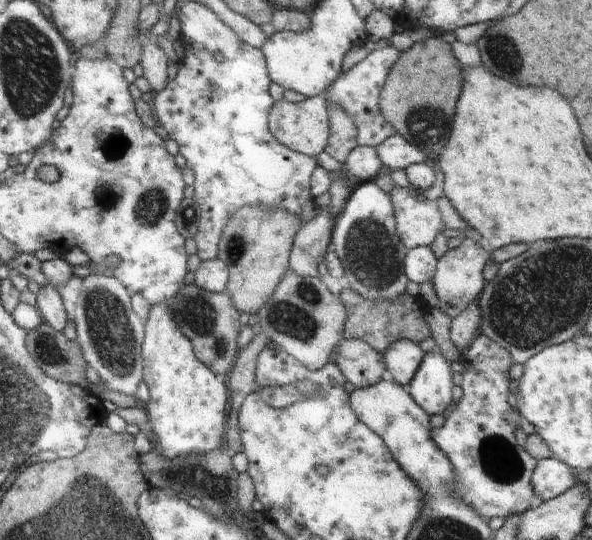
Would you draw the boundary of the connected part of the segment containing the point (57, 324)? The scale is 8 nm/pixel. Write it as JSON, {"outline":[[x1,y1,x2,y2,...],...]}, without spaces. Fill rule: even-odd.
{"outline":[[47,283,41,286,39,293,36,293,37,309,43,322,47,322,53,329,63,332,69,319,66,313,65,302,55,286]]}

